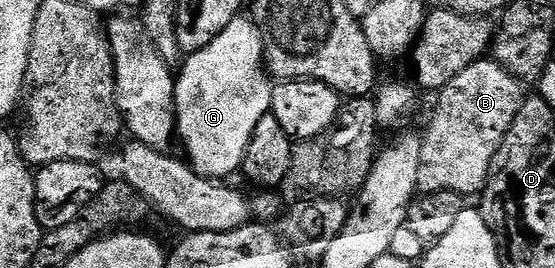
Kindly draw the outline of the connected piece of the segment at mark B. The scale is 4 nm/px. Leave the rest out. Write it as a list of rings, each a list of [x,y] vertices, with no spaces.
[[[493,58],[475,60],[473,66],[465,66],[449,86],[439,89],[435,104],[435,113],[427,124],[427,133],[422,133],[421,158],[417,170],[417,186],[420,193],[425,192],[457,192],[464,198],[482,193],[487,176],[490,174],[490,164],[497,154],[506,132],[515,124],[517,112],[525,99],[524,85],[516,76],[509,74]]]

